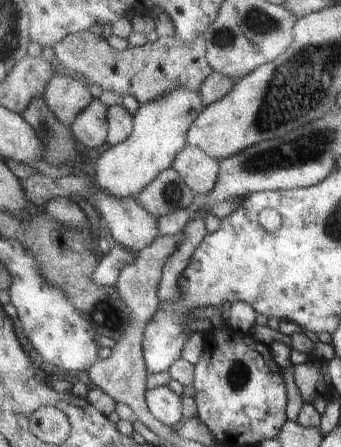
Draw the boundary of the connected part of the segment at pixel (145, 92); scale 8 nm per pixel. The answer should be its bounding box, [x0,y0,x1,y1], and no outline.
[54,31,215,107]

